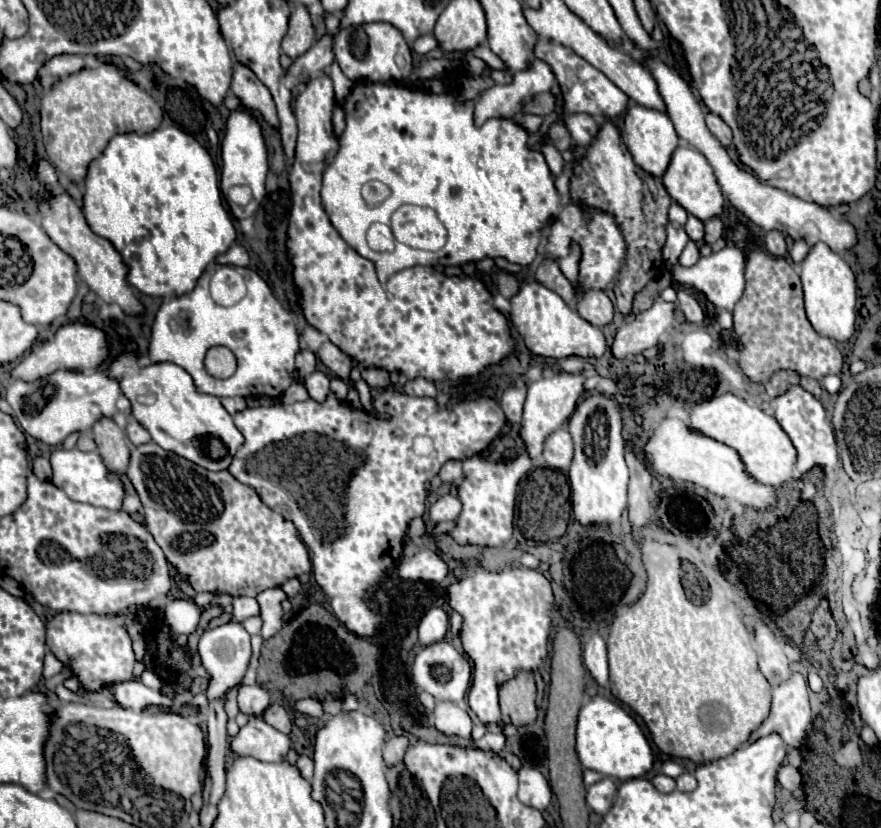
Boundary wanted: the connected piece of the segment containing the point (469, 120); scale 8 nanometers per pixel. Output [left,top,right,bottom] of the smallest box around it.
[322,82,558,282]

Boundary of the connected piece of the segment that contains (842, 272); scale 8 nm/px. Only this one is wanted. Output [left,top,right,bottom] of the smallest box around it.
[802,242,856,342]

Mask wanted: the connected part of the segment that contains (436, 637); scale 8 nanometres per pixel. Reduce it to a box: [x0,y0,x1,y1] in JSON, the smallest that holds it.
[418,608,448,646]

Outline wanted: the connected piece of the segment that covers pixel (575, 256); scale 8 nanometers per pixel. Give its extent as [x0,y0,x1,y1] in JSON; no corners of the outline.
[560,244,580,282]

